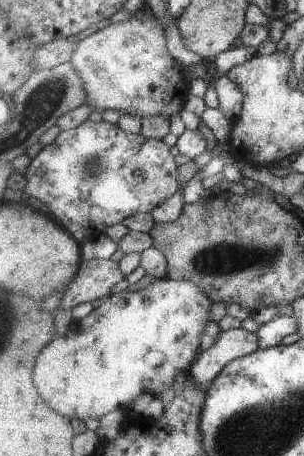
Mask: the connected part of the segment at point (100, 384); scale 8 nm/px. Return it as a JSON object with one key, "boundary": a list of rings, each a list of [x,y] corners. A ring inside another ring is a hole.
{"boundary":[[[168,277],[167,279],[160,279],[154,285],[150,285],[145,289],[132,292],[130,290],[123,290],[117,294],[112,294],[109,298],[104,299],[104,302],[99,307],[94,308],[88,315],[80,320],[73,321],[69,326],[68,331],[62,337],[56,338],[52,343],[49,343],[37,359],[37,367],[34,368],[34,383],[38,387],[38,391],[42,394],[47,402],[58,413],[68,415],[72,419],[81,419],[83,422],[87,419],[100,419],[103,415],[113,411],[116,406],[126,411],[126,405],[130,400],[136,399],[141,393],[148,393],[153,396],[160,395],[161,391],[165,389],[172,389],[174,377],[178,373],[186,375],[193,363],[201,356],[202,336],[204,335],[206,325],[212,321],[210,317],[210,307],[213,301],[208,297],[202,289],[194,283],[194,281],[180,281]]]}

